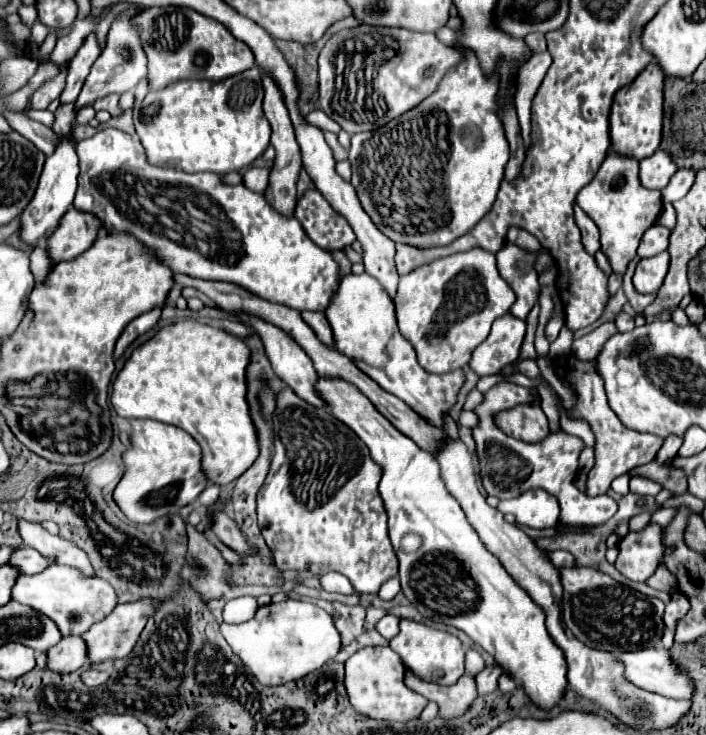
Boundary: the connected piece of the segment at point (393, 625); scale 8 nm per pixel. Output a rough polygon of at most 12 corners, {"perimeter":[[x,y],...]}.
{"perimeter":[[384,615],[376,631],[390,641],[398,633],[400,619]]}

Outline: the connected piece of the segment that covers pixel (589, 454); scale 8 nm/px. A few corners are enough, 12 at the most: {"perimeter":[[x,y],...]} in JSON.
{"perimeter":[[594,449],[580,453],[580,471],[588,473],[594,467]]}

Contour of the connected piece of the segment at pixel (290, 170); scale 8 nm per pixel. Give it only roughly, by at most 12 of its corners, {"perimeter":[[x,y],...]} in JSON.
{"perimeter":[[266,75],[264,115],[276,149],[264,195],[292,215],[302,169],[278,85]]}

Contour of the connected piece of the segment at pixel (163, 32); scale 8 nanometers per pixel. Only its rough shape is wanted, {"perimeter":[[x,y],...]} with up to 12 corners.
{"perimeter":[[186,7],[136,17],[150,89],[254,67],[248,45]]}

